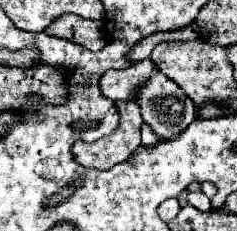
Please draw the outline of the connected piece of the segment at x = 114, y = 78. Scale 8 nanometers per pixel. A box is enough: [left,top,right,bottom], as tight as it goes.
[101,60,159,102]

